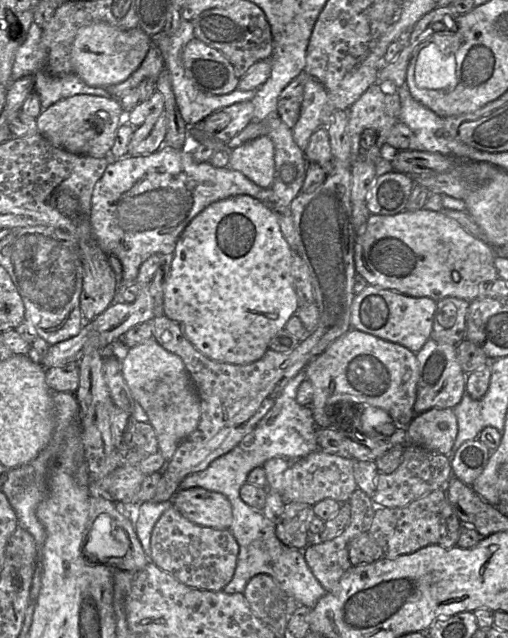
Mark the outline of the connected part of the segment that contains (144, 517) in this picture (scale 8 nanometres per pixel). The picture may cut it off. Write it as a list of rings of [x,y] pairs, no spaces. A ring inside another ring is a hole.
[[[149,501],[144,503],[138,503],[138,505],[134,508],[134,527],[137,534],[137,537],[142,545],[142,548],[149,557],[150,562],[150,554],[151,554],[151,534],[154,526],[162,516],[162,514],[171,506],[172,502],[155,502]]]

